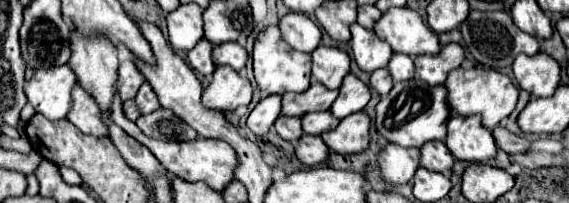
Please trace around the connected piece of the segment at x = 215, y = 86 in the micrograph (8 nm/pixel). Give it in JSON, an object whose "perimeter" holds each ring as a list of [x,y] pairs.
{"perimeter":[[[216,66],[212,82],[208,84],[208,88],[202,94],[202,104],[206,108],[220,110],[220,112],[236,110],[238,106],[248,106],[250,100],[252,100],[252,86],[250,86],[250,82],[246,78],[240,78],[234,70],[230,70],[230,66]]]}

